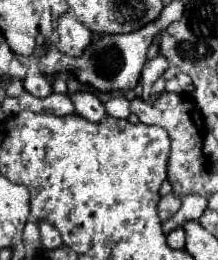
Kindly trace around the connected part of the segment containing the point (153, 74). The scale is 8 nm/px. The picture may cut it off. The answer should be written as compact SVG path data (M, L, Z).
M157 56L153 60L149 60L143 68L143 76L141 76L141 86L143 86L143 94L151 94L151 86L153 82L163 76L163 72L169 68L169 62L165 62L165 58Z

